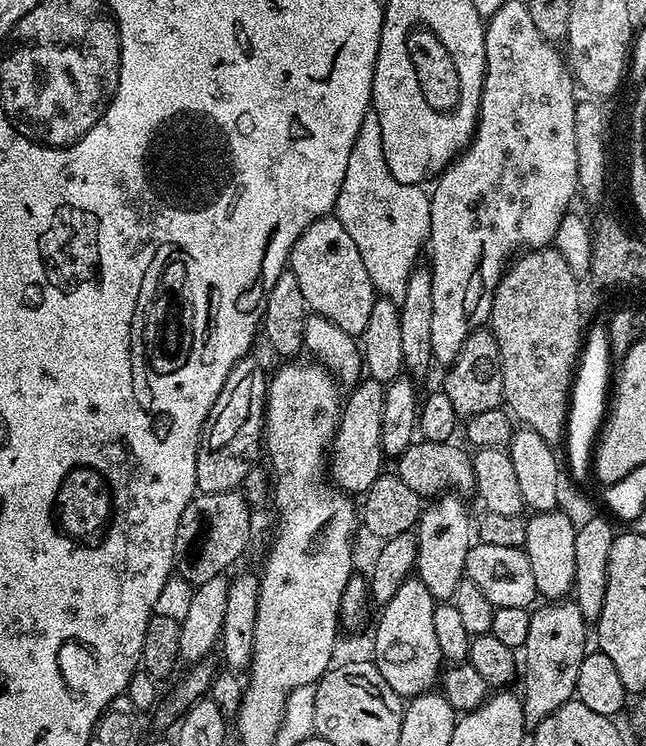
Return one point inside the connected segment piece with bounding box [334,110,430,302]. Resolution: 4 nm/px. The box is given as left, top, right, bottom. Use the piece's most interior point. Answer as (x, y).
(390, 221)

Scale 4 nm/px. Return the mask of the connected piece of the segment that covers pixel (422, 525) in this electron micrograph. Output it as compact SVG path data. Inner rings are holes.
M441 494L423 509L420 523L414 529L416 537L415 575L430 590L438 602L451 601L458 582L465 579L466 554L474 543L474 524L468 521L468 512L459 495Z

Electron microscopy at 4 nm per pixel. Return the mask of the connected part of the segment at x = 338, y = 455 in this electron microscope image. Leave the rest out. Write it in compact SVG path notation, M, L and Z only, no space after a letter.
M371 378L361 379L351 389L348 401L340 409L340 423L336 425L336 436L330 442L330 455L326 460L326 472L331 483L345 494L363 494L382 474L380 468L386 463L382 446L382 402L384 387Z

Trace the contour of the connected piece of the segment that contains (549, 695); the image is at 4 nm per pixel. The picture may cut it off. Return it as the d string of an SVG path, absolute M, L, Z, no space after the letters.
M575 600L544 602L532 612L530 630L522 649L524 722L529 729L535 730L542 718L554 714L558 706L575 697L578 670L590 648L588 640L590 644L590 624L582 618L582 610L578 610Z

